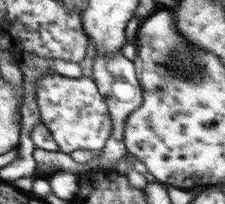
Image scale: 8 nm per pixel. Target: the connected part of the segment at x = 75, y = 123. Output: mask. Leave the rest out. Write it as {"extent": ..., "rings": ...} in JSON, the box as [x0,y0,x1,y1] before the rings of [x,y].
{"extent":[36,73,112,153],"rings":[[[44,73],[44,77],[36,81],[36,103],[42,122],[62,153],[78,149],[102,150],[112,135],[108,106],[92,78],[74,79],[58,73]]]}

